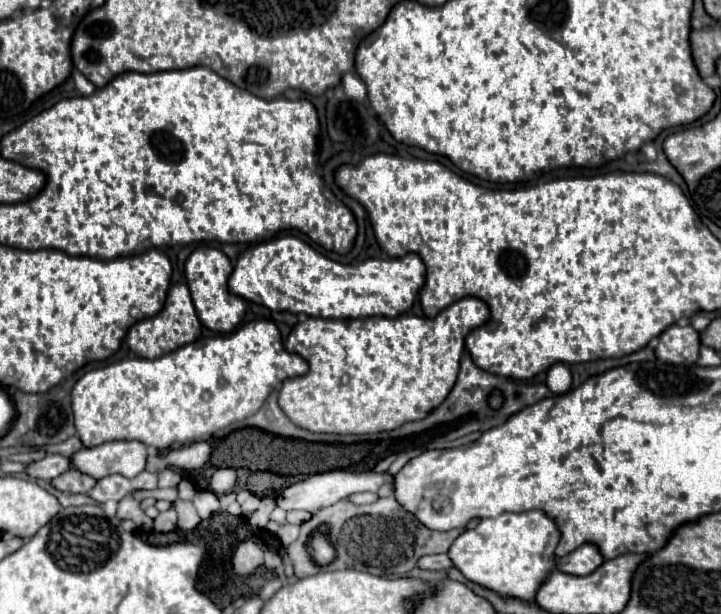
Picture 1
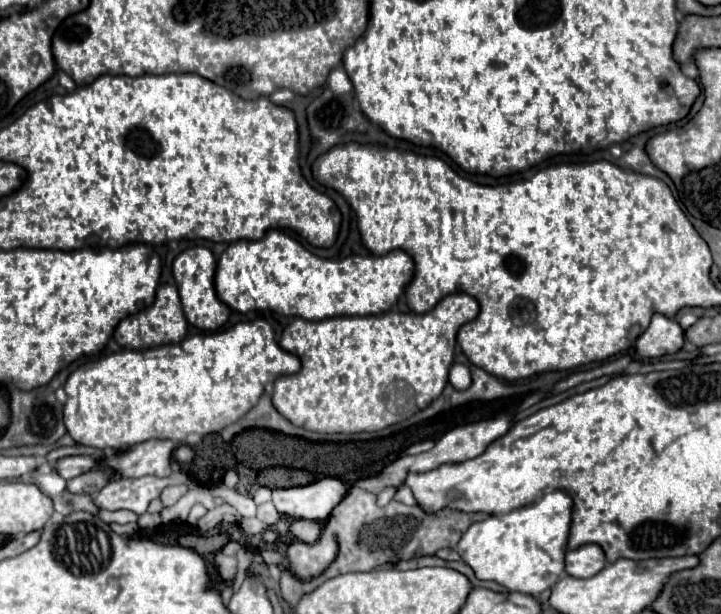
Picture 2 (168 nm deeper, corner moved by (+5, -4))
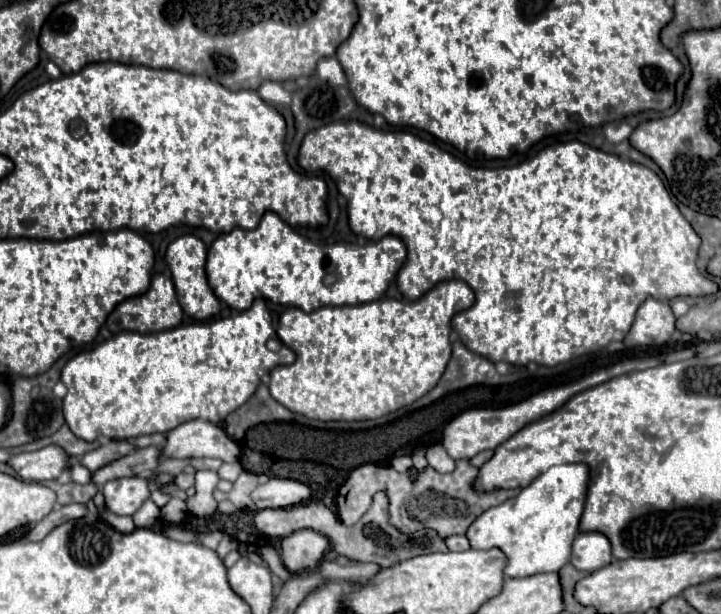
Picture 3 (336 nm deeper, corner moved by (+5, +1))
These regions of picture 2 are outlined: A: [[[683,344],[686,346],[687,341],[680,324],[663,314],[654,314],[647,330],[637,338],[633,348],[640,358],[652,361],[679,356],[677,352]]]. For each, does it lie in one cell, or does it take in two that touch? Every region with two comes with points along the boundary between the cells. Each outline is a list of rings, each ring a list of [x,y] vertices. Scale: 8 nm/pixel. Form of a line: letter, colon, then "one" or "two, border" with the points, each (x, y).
A: one

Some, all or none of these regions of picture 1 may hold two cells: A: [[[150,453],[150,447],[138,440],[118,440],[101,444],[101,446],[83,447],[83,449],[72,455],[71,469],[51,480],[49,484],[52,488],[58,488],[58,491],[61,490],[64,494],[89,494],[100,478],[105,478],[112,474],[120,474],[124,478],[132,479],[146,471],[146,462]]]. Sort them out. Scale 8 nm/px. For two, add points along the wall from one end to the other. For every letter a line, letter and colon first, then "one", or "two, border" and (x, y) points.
A: two, border (71, 468), (75, 467), (87, 473), (96, 481)

